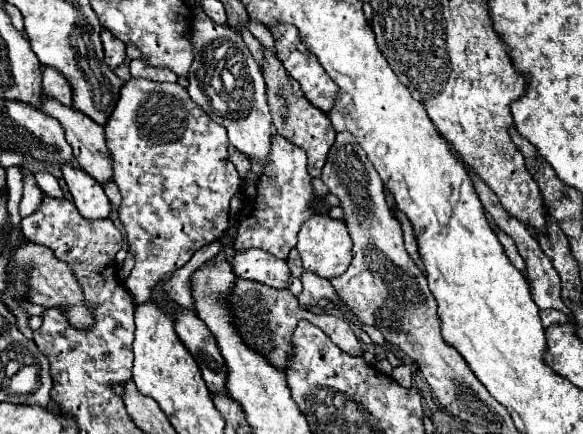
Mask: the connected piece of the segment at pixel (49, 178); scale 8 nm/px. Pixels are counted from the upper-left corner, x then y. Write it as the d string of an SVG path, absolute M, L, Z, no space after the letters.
M36 172L34 178L36 178L36 184L38 184L46 194L50 194L50 196L54 196L54 198L62 198L62 188L60 188L58 180L56 180L50 172Z

